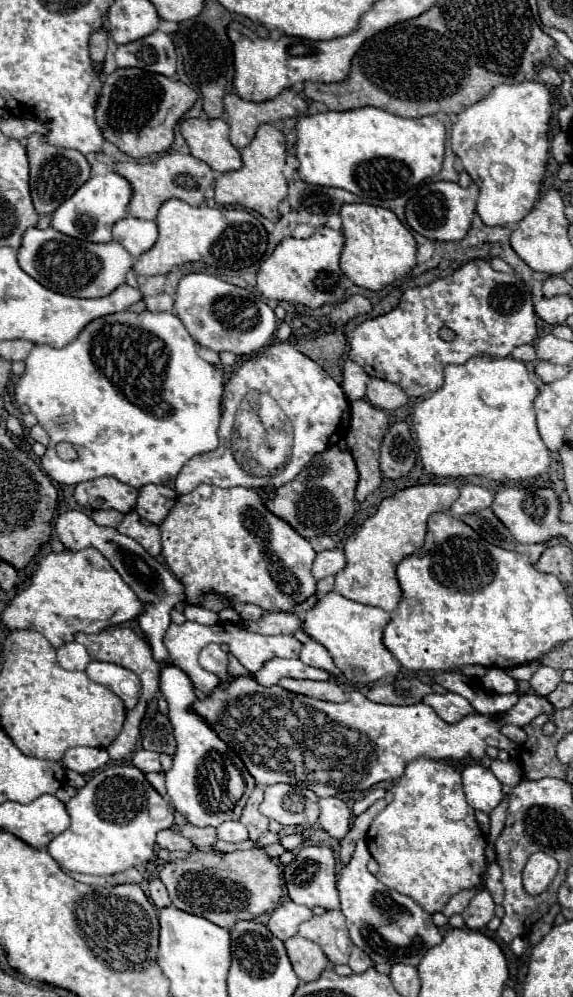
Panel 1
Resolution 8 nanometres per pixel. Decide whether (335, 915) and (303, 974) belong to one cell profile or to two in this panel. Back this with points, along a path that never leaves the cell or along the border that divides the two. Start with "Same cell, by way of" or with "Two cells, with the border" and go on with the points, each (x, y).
Two cells, with the border (299, 935), (302, 938), (315, 942), (322, 948), (323, 953), (328, 958), (330, 968)

